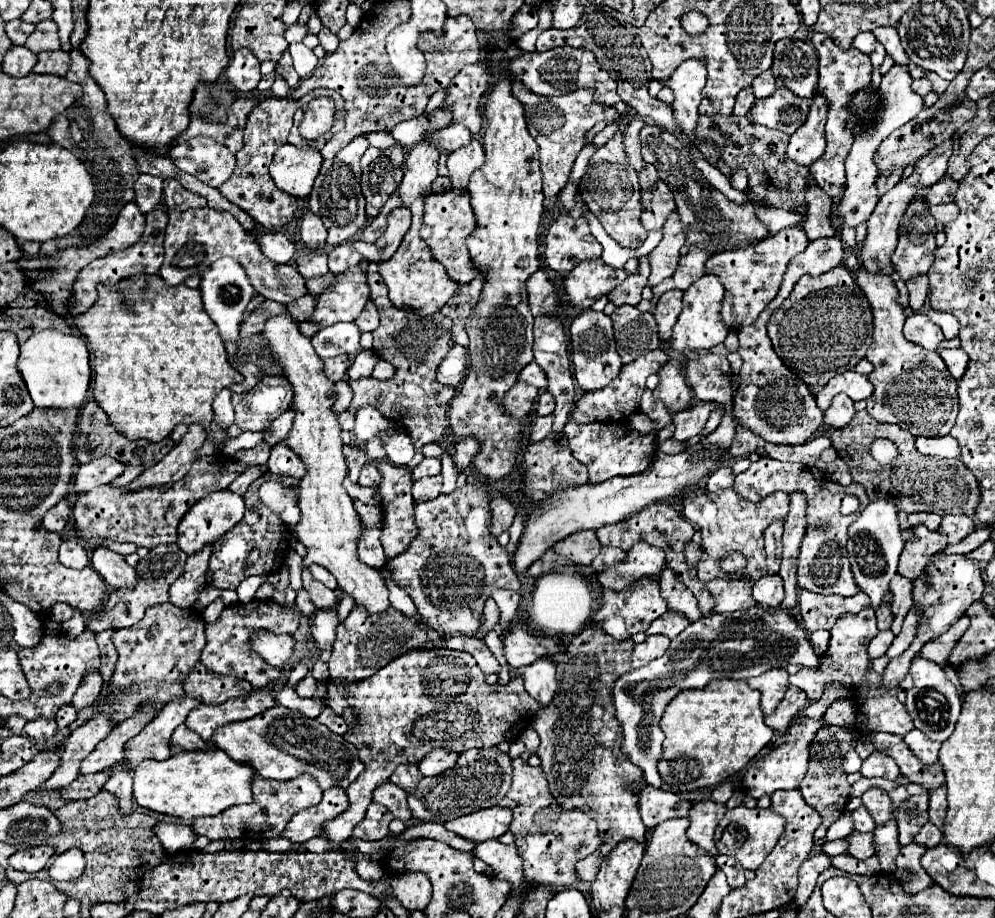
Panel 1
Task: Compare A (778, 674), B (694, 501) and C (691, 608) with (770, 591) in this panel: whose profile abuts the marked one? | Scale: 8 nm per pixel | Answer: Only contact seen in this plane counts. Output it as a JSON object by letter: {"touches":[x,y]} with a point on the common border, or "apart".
{"A":"apart","B":{"touches":[759,578]},"C":"apart"}

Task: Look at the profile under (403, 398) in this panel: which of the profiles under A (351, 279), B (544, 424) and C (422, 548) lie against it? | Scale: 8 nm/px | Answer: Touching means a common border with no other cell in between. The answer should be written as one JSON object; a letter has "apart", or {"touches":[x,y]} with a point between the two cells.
{"A":{"touches":[367,285]},"B":"apart","C":"apart"}

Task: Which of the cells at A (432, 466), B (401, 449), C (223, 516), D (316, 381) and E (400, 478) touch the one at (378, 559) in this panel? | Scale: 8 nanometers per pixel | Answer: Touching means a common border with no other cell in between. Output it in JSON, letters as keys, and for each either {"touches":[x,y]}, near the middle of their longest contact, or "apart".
{"A":"apart","B":"apart","C":"apart","D":{"touches":[358,553]},"E":{"touches":[382,545]}}

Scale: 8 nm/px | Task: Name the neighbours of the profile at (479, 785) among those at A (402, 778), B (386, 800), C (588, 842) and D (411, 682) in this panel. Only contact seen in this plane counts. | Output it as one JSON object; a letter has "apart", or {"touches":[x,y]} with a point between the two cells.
{"A":{"touches":[417,787]},"B":{"touches":[409,808]},"C":{"touches":[511,782]},"D":{"touches":[477,749]}}

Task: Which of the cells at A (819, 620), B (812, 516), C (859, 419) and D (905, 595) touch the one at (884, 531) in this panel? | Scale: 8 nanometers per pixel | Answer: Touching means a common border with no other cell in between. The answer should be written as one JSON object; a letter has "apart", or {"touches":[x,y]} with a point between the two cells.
{"A":{"touches":[867,595]},"B":{"touches":[846,553]},"C":{"touches":[887,501]},"D":{"touches":[890,581]}}

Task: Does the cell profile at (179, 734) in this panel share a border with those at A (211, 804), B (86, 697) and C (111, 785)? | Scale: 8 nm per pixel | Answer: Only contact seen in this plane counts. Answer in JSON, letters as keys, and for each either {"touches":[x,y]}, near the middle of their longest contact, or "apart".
{"A":{"touches":[196,749]},"B":"apart","C":"apart"}

